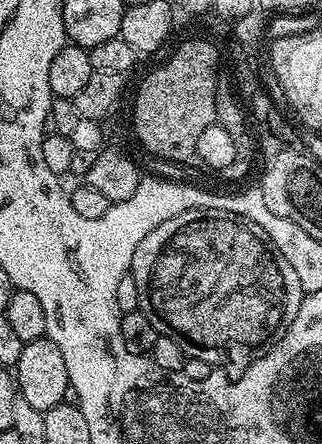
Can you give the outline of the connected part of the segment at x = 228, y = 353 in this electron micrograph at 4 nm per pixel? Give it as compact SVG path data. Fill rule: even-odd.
M188 210L179 212L179 216L171 216L171 220L163 220L159 228L147 232L147 236L139 240L139 248L135 248L131 273L135 280L135 288L139 288L139 309L145 313L147 320L151 320L151 324L155 324L158 334L175 340L175 344L183 348L186 358L207 360L207 364L212 367L229 366L232 362L241 362L240 364L252 362L282 333L284 327L291 324L295 312L299 312L299 304L303 297L299 276L295 276L295 268L291 268L291 264L283 260L275 244L271 244L267 232L263 232L263 228L255 224L255 220L247 220L233 210Z

